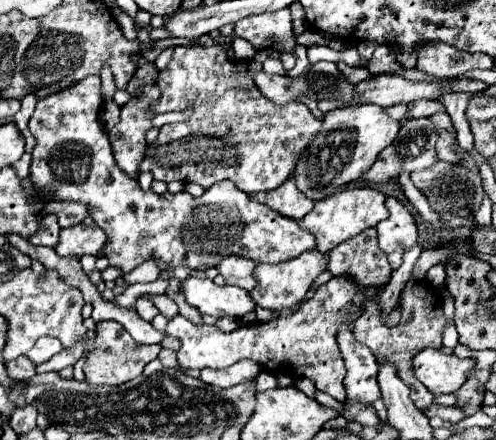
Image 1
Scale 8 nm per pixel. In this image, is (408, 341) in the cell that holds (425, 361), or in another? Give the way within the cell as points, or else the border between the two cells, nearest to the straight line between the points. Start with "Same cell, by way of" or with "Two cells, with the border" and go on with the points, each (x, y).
Two cells, with the border (435, 396), (415, 377), (415, 374), (413, 373), (413, 357), (415, 357), (417, 353), (423, 351), (423, 349), (432, 348), (441, 350)

